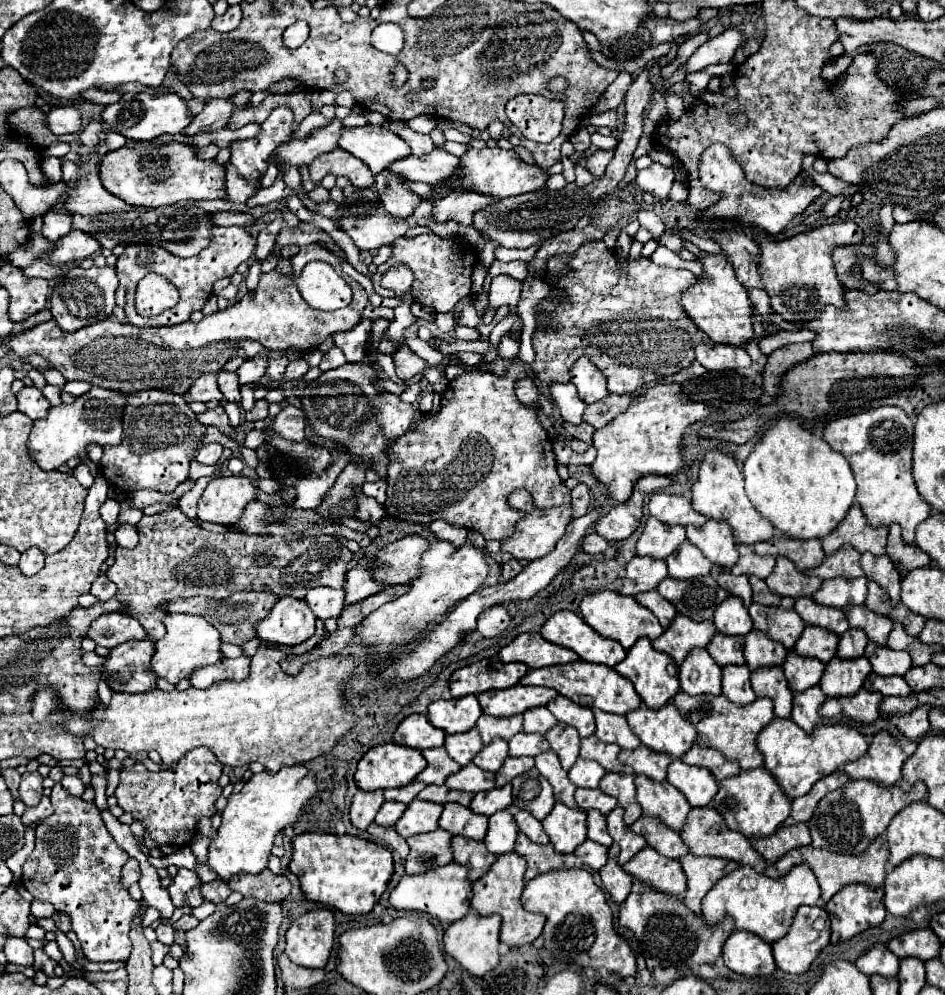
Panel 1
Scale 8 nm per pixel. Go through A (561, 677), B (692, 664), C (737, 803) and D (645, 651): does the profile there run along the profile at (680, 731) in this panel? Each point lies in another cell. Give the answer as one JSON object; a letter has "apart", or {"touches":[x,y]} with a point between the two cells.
{"A":{"touches":[633,710]},"B":"apart","C":"apart","D":{"touches":[655,708]}}

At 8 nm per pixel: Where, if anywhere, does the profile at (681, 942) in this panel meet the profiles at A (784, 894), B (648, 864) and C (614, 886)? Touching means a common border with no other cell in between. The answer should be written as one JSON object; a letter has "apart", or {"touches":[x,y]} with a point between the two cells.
{"A":{"touches":[720,923]},"B":{"touches":[656,890]},"C":{"touches":[628,893]}}

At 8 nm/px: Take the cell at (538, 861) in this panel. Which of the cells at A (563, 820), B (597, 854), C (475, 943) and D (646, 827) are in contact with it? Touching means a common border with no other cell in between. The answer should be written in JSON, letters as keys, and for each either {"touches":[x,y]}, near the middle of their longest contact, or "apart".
{"A":{"touches":[558,851]},"B":{"touches":[577,858]},"C":"apart","D":"apart"}

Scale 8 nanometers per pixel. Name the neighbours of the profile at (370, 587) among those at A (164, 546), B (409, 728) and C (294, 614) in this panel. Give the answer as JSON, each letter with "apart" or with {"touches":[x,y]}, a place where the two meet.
{"A":{"touches":[345,578]},"B":"apart","C":"apart"}

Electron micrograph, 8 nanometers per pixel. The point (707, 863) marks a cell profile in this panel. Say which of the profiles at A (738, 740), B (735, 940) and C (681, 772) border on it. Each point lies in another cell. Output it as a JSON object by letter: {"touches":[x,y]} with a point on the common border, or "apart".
{"A":"apart","B":"apart","C":"apart"}

